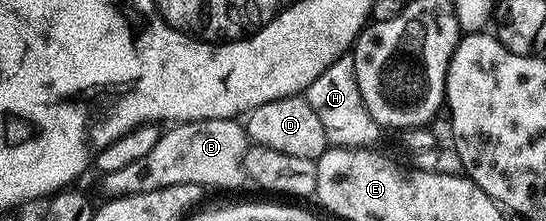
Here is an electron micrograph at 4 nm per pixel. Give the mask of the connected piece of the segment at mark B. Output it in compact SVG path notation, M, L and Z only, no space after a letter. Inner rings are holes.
M197 119L195 123L178 123L171 131L163 130L150 152L132 162L124 169L108 172L101 176L102 187L112 195L135 195L136 193L152 193L156 189L164 189L172 185L199 183L204 189L210 187L238 187L247 182L246 171L242 162L246 156L248 140L246 128L238 119Z

